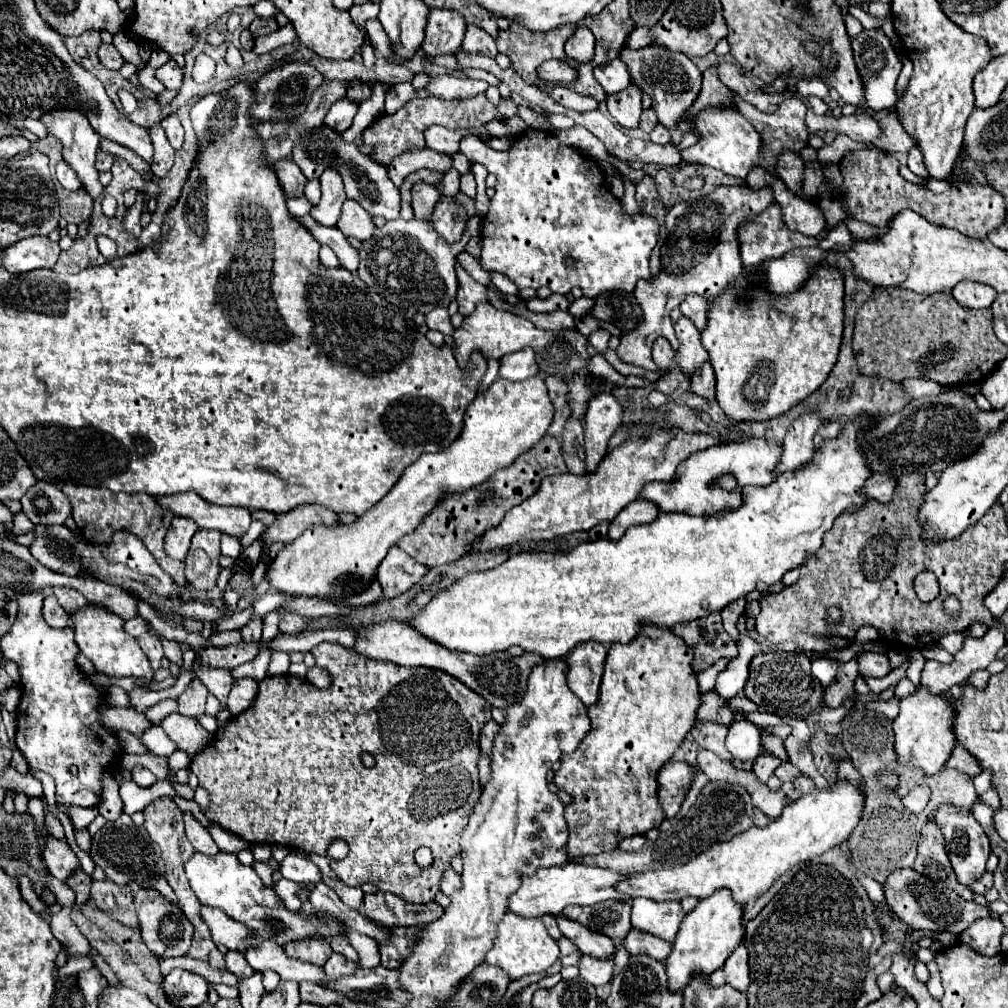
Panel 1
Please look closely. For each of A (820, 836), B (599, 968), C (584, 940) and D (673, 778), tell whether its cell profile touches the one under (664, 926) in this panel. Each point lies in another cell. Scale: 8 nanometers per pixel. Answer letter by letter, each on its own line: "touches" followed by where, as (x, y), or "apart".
A: touches (656, 900)
B: apart
C: apart
D: apart

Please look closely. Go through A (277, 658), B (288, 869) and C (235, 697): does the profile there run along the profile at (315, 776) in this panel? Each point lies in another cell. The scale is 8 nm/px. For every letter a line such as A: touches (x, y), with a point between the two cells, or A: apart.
A: touches (277, 675)
B: touches (299, 851)
C: touches (251, 704)

